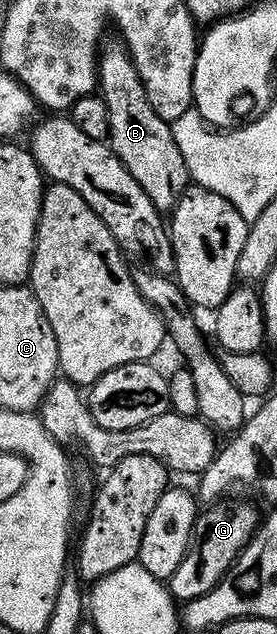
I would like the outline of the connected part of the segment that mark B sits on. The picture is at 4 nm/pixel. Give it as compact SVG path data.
M108 36L98 48L98 92L105 99L105 107L109 107L109 123L111 150L121 159L123 166L145 187L145 195L153 199L153 207L167 215L175 208L181 195L189 187L189 178L185 159L181 159L181 151L177 151L177 143L173 143L173 131L170 124L154 110L149 103L146 89L142 85L141 75L131 58L131 51L126 41L118 36Z

